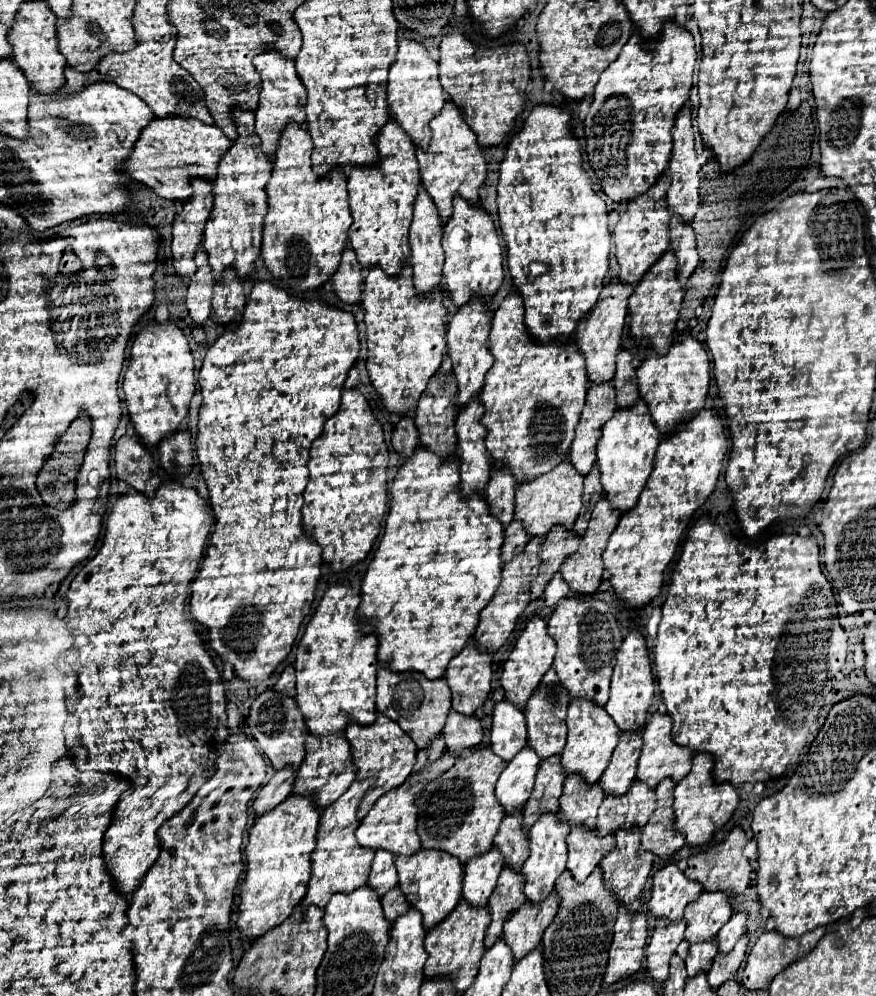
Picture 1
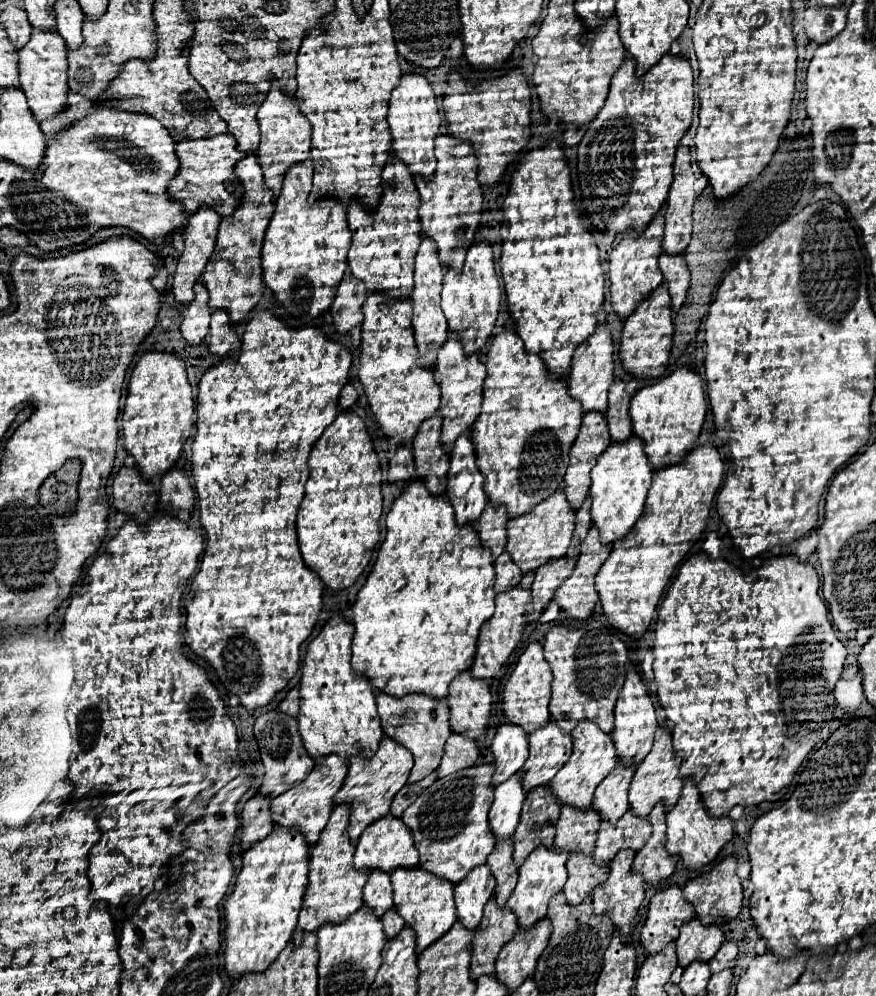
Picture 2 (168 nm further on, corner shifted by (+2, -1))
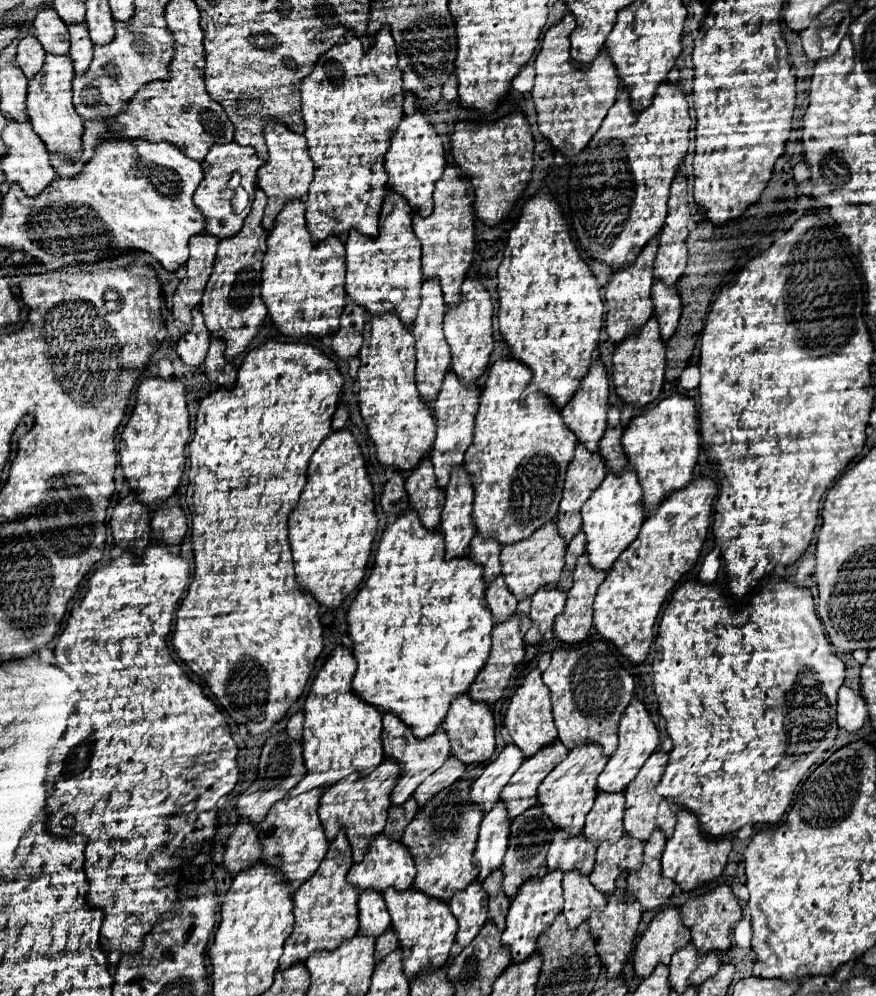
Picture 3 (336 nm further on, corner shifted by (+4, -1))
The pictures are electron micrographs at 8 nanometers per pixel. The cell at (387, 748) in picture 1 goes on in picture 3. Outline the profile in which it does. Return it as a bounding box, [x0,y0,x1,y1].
[319,759,403,863]

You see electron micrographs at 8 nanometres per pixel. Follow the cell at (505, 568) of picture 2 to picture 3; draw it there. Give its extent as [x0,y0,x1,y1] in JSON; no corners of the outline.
[487,575,517,623]

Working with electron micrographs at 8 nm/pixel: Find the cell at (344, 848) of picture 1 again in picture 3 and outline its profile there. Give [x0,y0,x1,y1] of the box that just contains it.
[279,831,359,969]

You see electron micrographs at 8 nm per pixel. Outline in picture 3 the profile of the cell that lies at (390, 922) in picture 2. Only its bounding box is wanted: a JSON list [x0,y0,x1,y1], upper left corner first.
[375,927,399,961]

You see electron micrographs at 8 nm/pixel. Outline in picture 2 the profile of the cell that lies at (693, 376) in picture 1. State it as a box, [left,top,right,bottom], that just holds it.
[629,367,707,471]

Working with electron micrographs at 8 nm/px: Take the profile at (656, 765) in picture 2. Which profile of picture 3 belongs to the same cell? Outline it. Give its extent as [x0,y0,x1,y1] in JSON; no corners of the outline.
[623,751,675,841]

